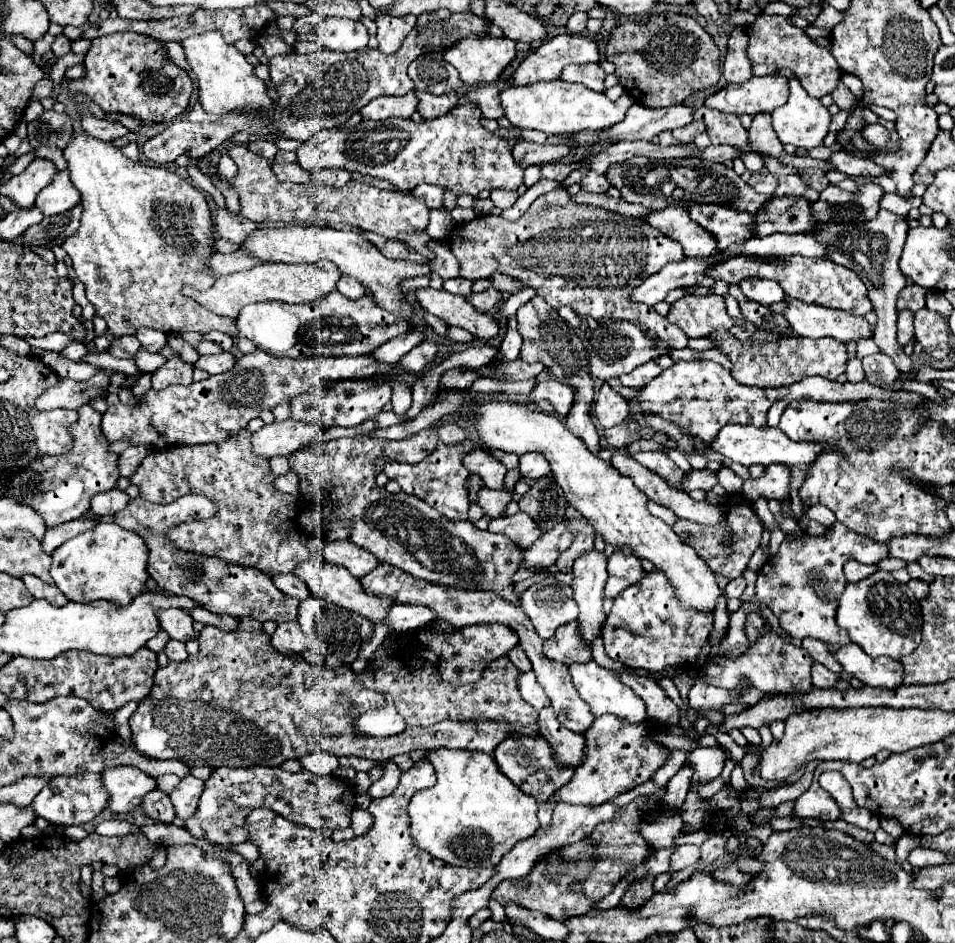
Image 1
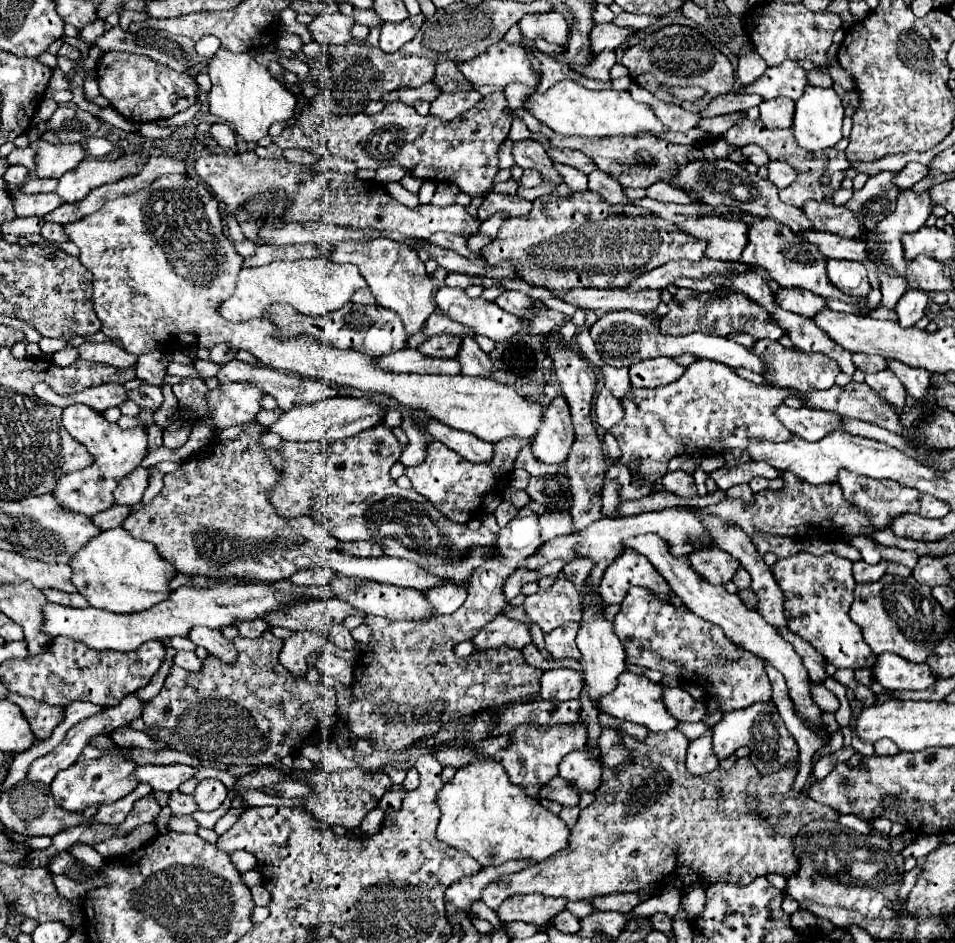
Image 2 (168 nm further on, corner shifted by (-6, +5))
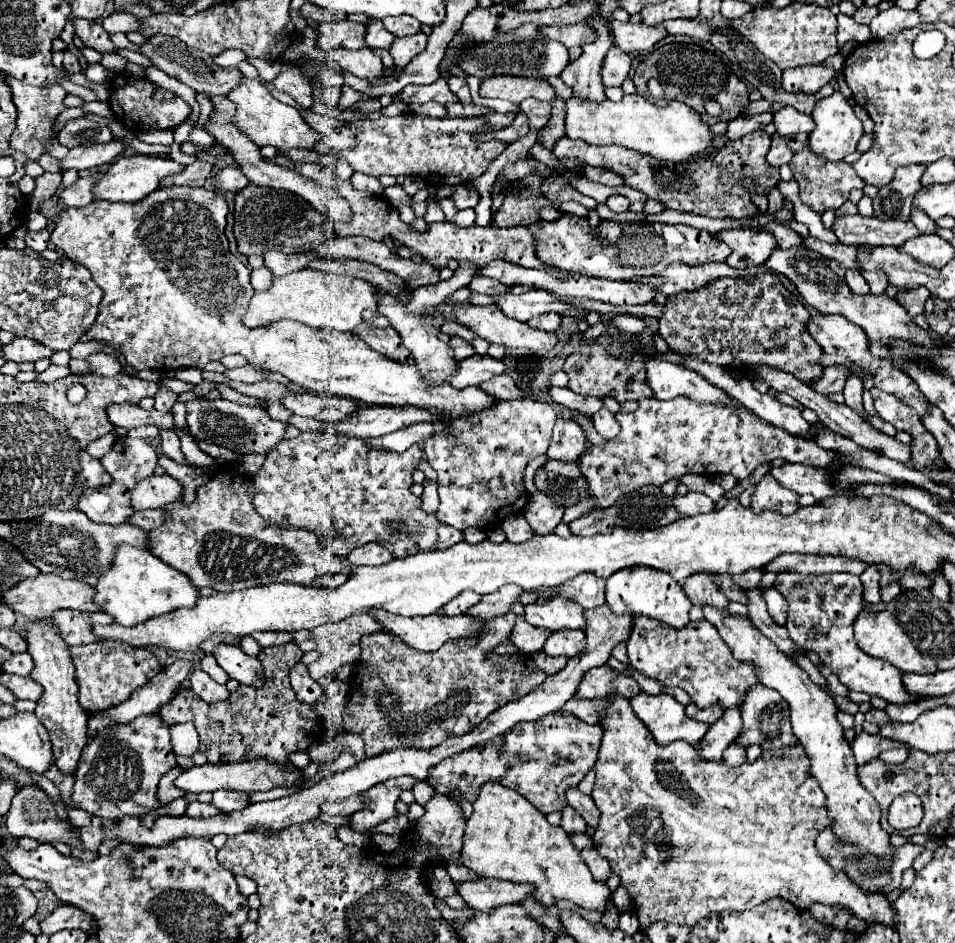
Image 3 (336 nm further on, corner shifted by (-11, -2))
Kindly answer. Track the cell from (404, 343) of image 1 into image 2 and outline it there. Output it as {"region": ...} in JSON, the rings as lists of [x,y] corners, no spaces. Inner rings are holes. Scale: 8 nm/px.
{"region":[[[432,314],[432,316],[428,318],[428,322],[426,322],[426,328],[424,328],[420,334],[412,336],[412,338],[408,340],[408,346],[410,346],[410,348],[418,348],[418,344],[422,344],[424,340],[428,340],[428,338],[434,336],[434,334],[454,334],[454,336],[470,336],[470,338],[476,336],[476,332],[474,332],[472,328],[466,328],[466,326],[450,320],[450,318],[444,316],[444,314]]]}

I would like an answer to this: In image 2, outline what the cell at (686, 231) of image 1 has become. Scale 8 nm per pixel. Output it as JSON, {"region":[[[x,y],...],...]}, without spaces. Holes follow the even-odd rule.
{"region":[[[718,216],[688,218],[682,230],[694,238],[706,240],[706,256],[712,260],[740,260],[748,244],[748,224],[740,220],[726,220]]]}

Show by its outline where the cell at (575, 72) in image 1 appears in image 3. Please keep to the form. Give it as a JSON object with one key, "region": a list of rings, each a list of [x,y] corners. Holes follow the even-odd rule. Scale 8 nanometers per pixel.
{"region":[[[611,47],[603,59],[603,85],[605,87],[621,87],[625,77],[629,75],[631,69],[631,59],[627,53],[619,51],[617,47]]]}

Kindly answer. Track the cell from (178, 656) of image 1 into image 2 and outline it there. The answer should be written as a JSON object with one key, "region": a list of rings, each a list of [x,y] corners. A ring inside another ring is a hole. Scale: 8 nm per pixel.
{"region":[[[176,652],[174,664],[184,668],[184,670],[190,670],[190,672],[200,672],[202,670],[202,662],[198,660],[198,656],[194,652]]]}

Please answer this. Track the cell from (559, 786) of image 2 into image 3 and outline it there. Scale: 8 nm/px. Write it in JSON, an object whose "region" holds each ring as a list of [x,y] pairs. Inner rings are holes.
{"region":[[[565,805],[561,813],[563,813],[561,827],[563,827],[567,833],[579,833],[579,831],[585,831],[585,829],[587,829],[583,817],[581,817],[571,805]]]}

